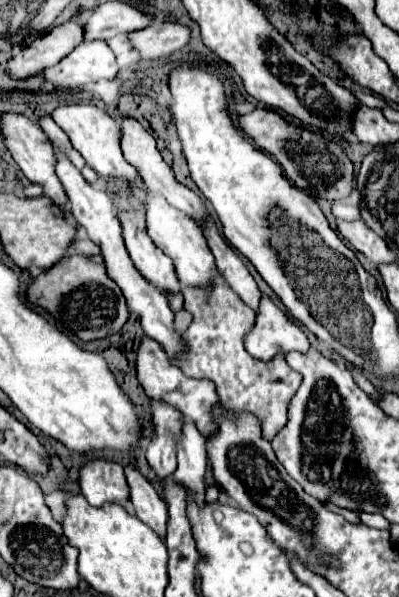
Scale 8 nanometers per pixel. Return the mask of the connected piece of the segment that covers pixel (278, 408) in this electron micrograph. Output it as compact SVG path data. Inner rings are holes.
M217 278L209 288L183 286L181 292L185 310L193 314L193 324L183 332L189 354L181 360L179 368L189 378L207 378L215 382L219 400L227 408L253 412L263 424L263 436L273 440L287 424L287 406L301 384L301 374L287 366L283 354L277 354L271 362L259 362L243 348L243 334L253 326L255 312L247 308L225 280Z

